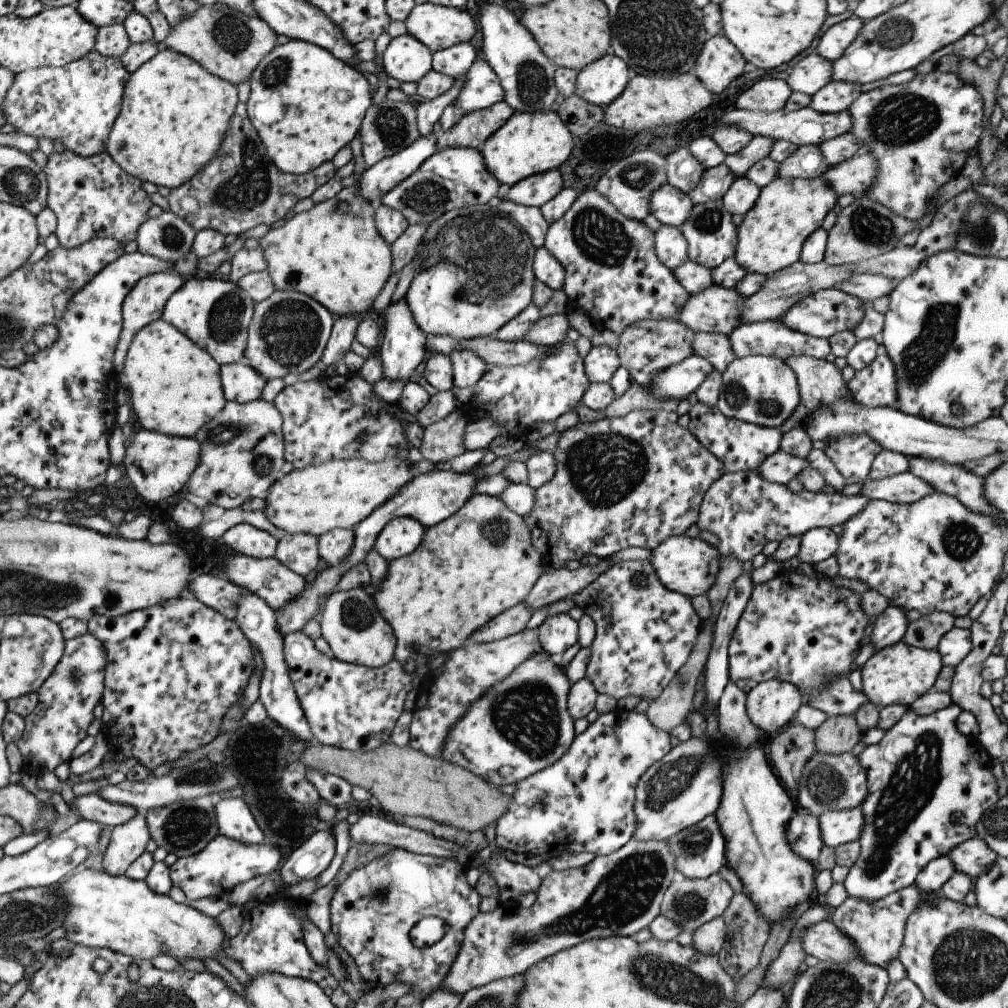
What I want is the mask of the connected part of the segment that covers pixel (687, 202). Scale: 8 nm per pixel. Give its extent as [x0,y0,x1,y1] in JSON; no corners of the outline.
[649,183,694,228]

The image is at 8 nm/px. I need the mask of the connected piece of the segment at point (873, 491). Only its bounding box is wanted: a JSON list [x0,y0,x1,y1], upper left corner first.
[859,470,934,505]

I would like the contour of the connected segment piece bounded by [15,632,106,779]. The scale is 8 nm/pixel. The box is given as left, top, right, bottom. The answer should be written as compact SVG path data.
M86 632L72 639L64 639L61 658L55 665L53 672L36 690L37 704L33 707L33 710L29 711L29 714L24 716L23 734L15 742L22 758L22 773L36 779L46 772L53 772L57 764L61 764L65 760L68 762L71 760L71 751L75 748L77 742L87 736L85 730L94 718L91 713L93 706L101 702L105 663L105 649L96 638L93 638L92 634Z

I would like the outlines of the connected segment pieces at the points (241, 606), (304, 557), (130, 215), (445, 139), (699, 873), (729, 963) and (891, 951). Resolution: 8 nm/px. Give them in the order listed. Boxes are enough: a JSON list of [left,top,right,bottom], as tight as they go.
[[234,594,313,742],[274,533,320,579],[42,149,152,249],[435,100,513,152],[666,814,725,879],[716,893,771,982],[828,885,920,967]]

